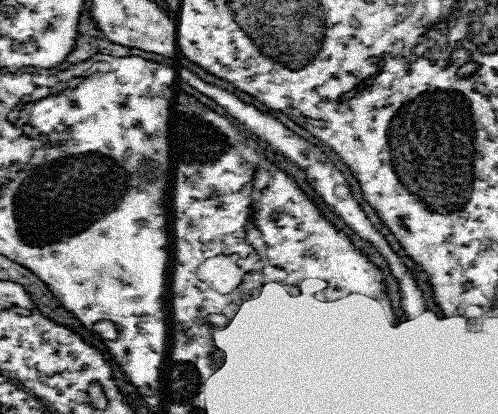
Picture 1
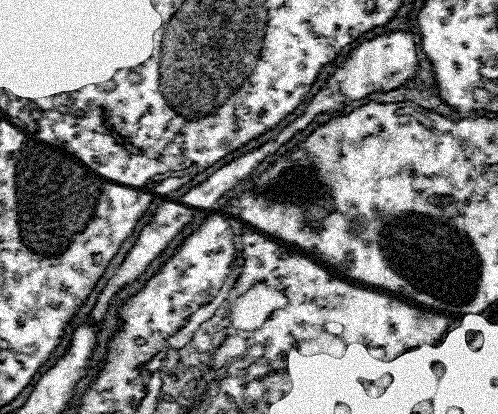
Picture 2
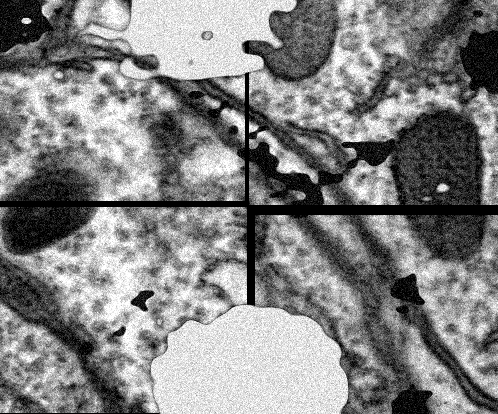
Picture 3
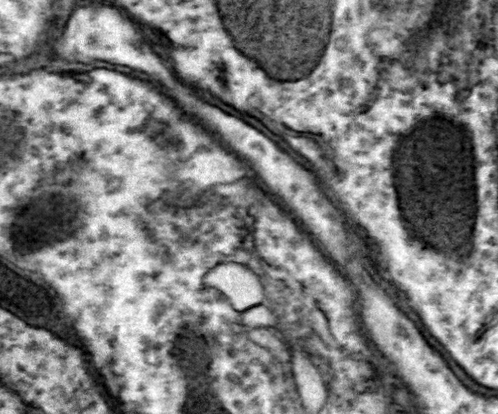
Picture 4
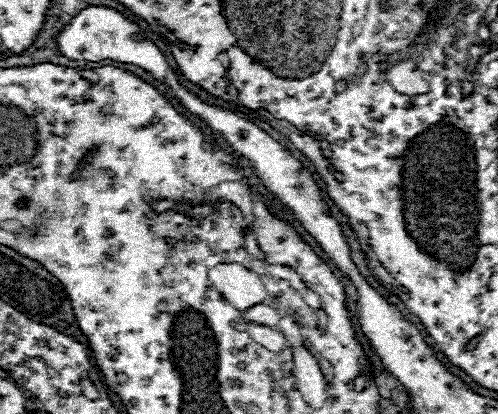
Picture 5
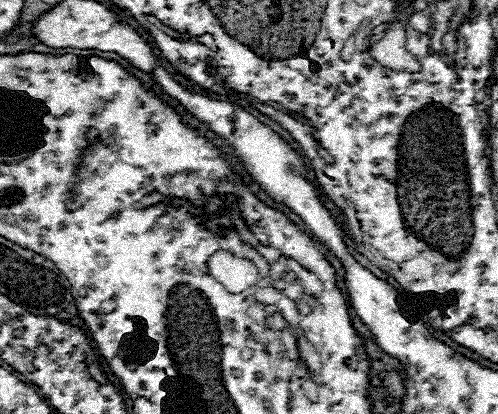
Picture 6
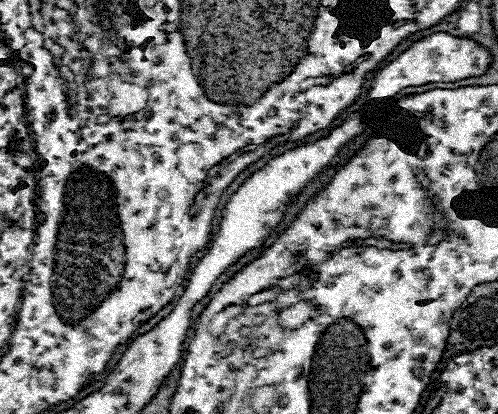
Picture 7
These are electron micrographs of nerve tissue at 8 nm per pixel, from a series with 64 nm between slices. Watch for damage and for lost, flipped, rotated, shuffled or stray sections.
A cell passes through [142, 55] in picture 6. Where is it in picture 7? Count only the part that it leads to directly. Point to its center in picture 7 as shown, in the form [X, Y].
[440, 58]

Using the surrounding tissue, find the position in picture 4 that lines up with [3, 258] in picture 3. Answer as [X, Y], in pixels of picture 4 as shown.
[4, 264]

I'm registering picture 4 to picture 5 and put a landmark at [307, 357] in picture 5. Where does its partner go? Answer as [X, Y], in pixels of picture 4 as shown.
[306, 357]

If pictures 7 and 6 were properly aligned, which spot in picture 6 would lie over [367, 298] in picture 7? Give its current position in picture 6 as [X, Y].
[159, 260]

